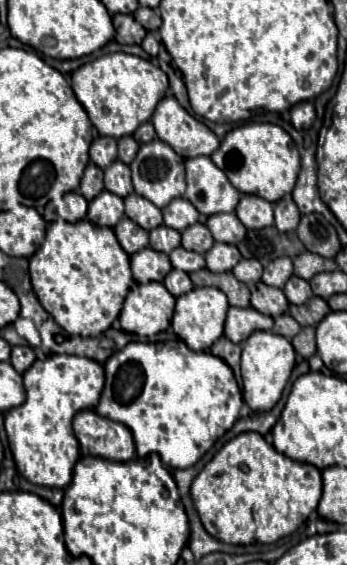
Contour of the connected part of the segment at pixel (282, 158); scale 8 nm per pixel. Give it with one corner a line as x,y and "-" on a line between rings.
245,124
227,132
217,152
213,152
211,160
225,172
229,182
241,194
255,194
267,202
277,202
289,194
297,182
301,168
295,142
281,126
275,124

